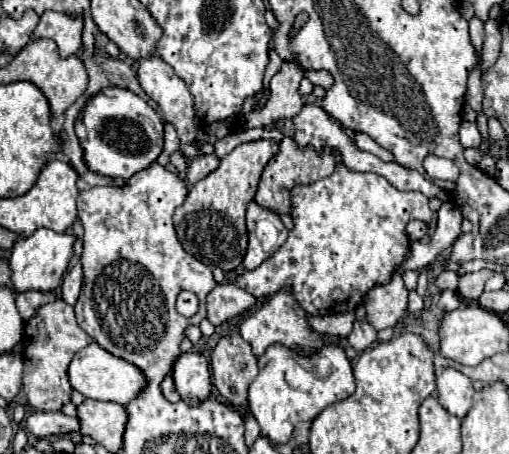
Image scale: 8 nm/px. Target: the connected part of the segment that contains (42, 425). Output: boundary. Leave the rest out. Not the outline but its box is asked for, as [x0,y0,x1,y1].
[27,411,79,437]

